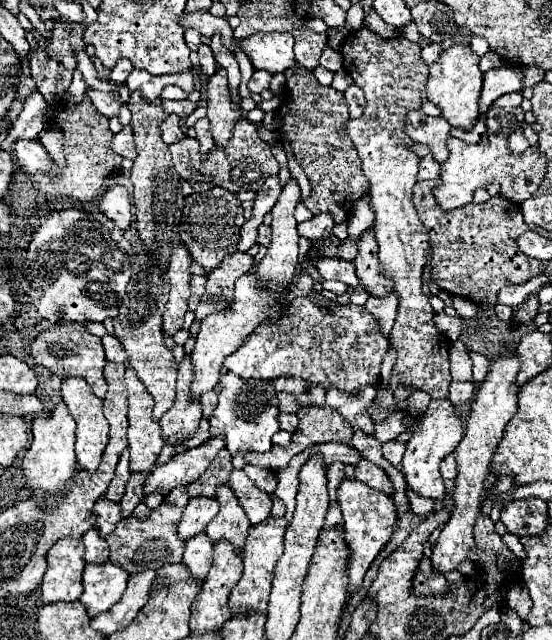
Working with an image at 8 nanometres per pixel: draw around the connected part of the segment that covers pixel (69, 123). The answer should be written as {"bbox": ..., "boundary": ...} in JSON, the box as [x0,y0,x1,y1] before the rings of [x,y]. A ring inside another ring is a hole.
{"bbox":[32,99,121,203],"boundary":[[[83,99],[75,109],[63,109],[59,115],[57,115],[57,123],[61,125],[63,133],[65,133],[65,147],[63,147],[63,153],[65,153],[65,159],[67,163],[63,165],[61,169],[61,179],[51,179],[47,175],[32,176],[35,181],[40,183],[48,183],[51,185],[49,189],[53,189],[55,193],[59,195],[65,195],[65,197],[71,197],[79,203],[89,203],[89,201],[95,201],[101,191],[103,191],[103,181],[117,173],[119,167],[121,167],[121,157],[117,153],[111,151],[111,139],[113,139],[113,133],[109,129],[109,119],[103,117],[89,99]]]}

